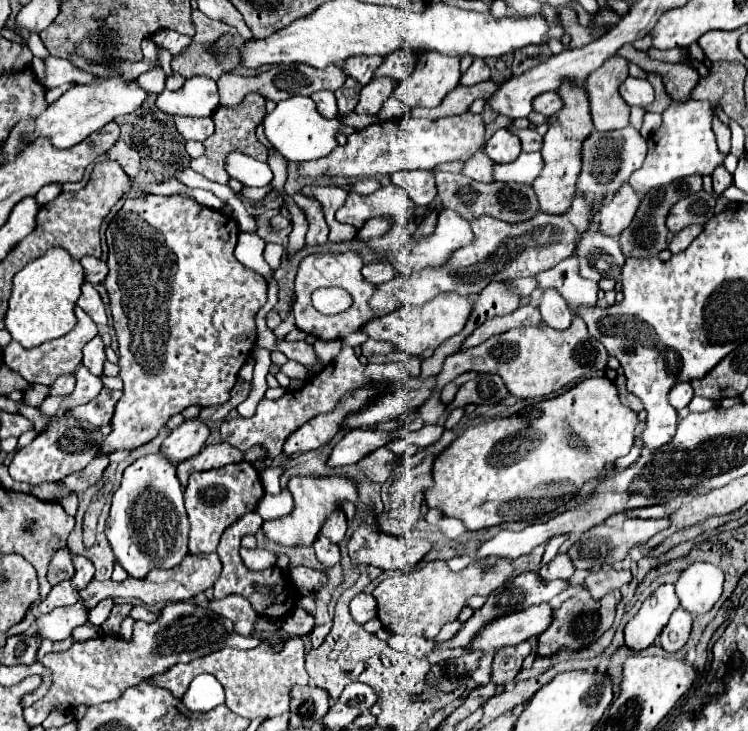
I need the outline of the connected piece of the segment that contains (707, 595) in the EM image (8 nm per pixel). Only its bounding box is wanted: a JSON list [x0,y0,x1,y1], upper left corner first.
[676,563,724,615]

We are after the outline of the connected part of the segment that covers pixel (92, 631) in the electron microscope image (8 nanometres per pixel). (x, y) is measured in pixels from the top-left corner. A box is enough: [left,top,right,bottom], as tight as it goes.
[72,623,100,643]

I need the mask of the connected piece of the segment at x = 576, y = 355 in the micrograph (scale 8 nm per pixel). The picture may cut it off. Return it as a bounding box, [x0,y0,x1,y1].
[438,317,608,397]

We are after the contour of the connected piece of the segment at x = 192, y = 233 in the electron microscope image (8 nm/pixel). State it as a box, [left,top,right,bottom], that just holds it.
[100,195,266,453]

